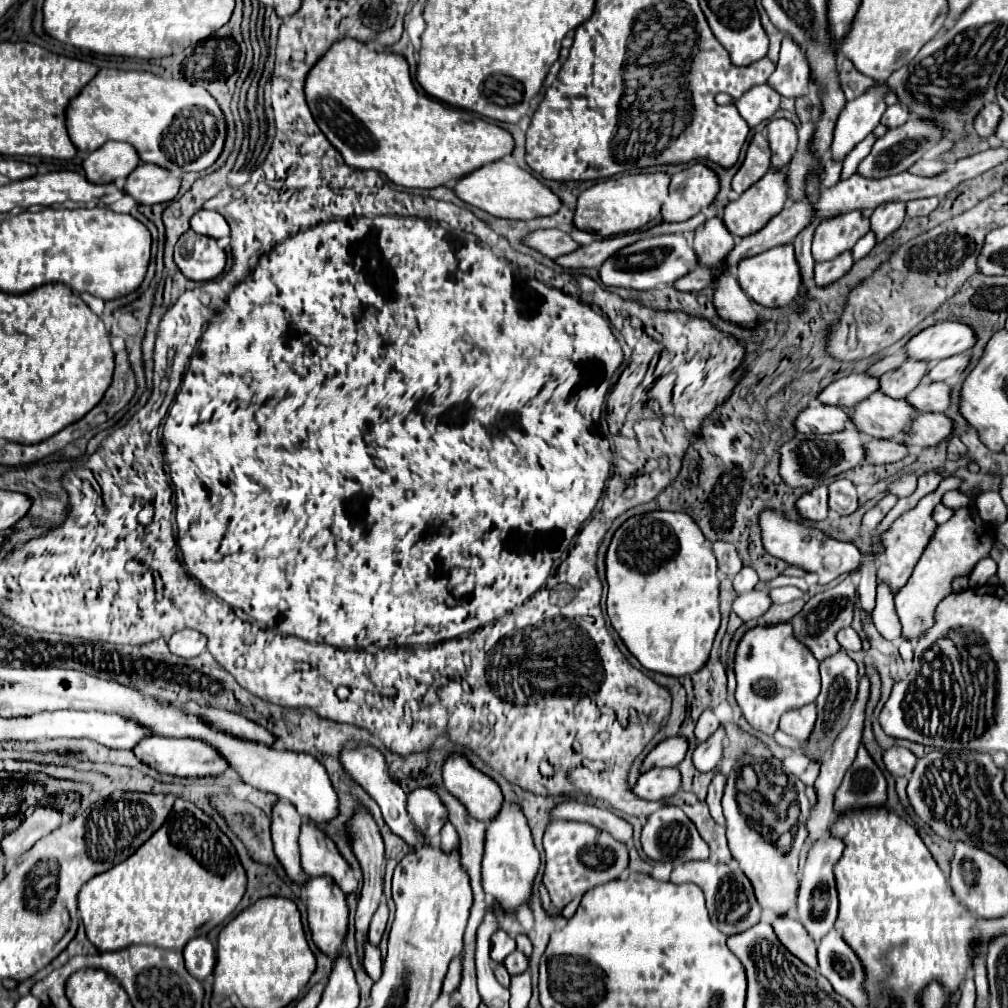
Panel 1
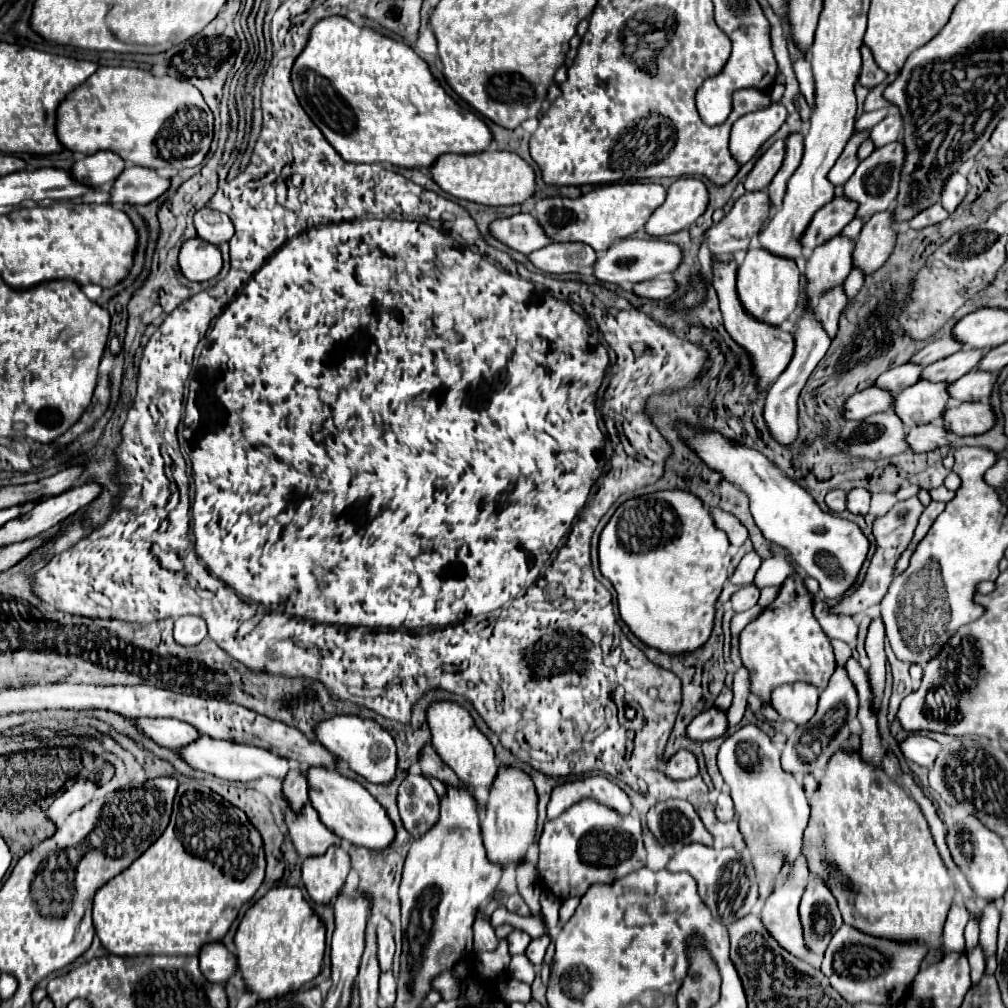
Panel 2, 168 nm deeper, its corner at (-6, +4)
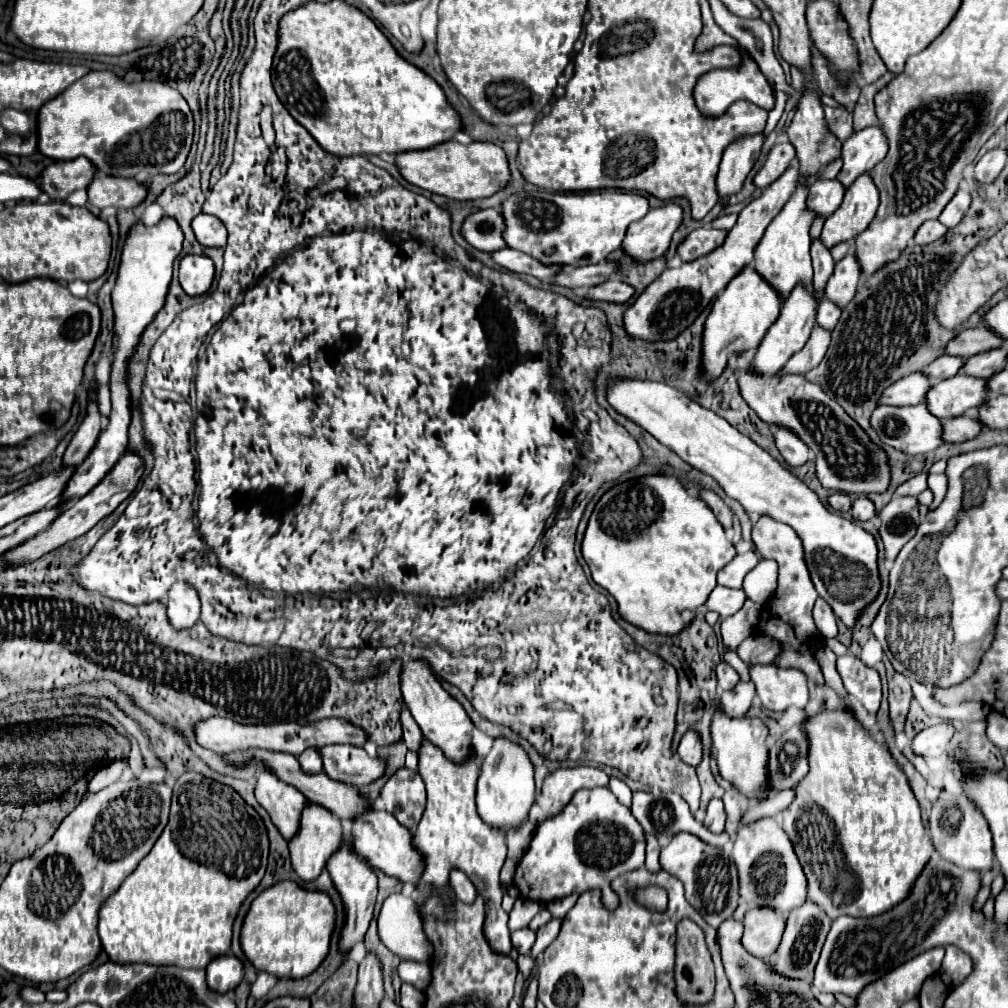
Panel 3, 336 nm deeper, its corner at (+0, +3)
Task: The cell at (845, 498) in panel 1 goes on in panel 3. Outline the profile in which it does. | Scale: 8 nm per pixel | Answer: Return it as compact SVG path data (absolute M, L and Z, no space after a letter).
M860 496L858 500L854 500L852 504L852 516L856 520L872 520L876 516L876 510L874 510L874 504L866 498L866 496Z

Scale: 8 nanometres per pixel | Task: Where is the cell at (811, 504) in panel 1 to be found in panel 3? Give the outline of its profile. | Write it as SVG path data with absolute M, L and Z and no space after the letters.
M834 492L830 498L828 498L828 504L838 510L838 512L848 512L852 508L852 500L848 494L844 492Z

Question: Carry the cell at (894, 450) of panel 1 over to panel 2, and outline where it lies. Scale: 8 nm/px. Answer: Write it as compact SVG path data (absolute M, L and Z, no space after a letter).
M918 425L918 427L910 427L908 435L906 435L906 443L910 445L910 451L914 453L924 453L924 451L932 451L940 445L946 445L946 431L944 427L938 425Z

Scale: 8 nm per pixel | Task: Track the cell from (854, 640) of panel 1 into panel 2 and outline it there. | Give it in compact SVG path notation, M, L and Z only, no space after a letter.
M820 593L814 595L814 607L812 607L812 613L814 617L820 621L824 633L832 639L840 639L840 641L846 641L848 645L852 645L856 641L856 635L858 635L858 625L852 617L846 617L846 615L830 615L828 613L828 607L824 603L824 599L820 597Z

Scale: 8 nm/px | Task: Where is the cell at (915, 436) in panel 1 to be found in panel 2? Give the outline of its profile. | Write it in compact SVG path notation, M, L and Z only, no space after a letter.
M960 403L942 415L946 431L954 435L978 435L994 425L994 413L984 403Z

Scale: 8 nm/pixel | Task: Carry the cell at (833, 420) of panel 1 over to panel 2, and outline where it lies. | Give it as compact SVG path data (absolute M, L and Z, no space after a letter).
M868 387L862 391L856 391L844 401L842 417L846 421L850 419L866 419L868 415L890 411L892 409L892 395L888 391L882 391L878 387Z

